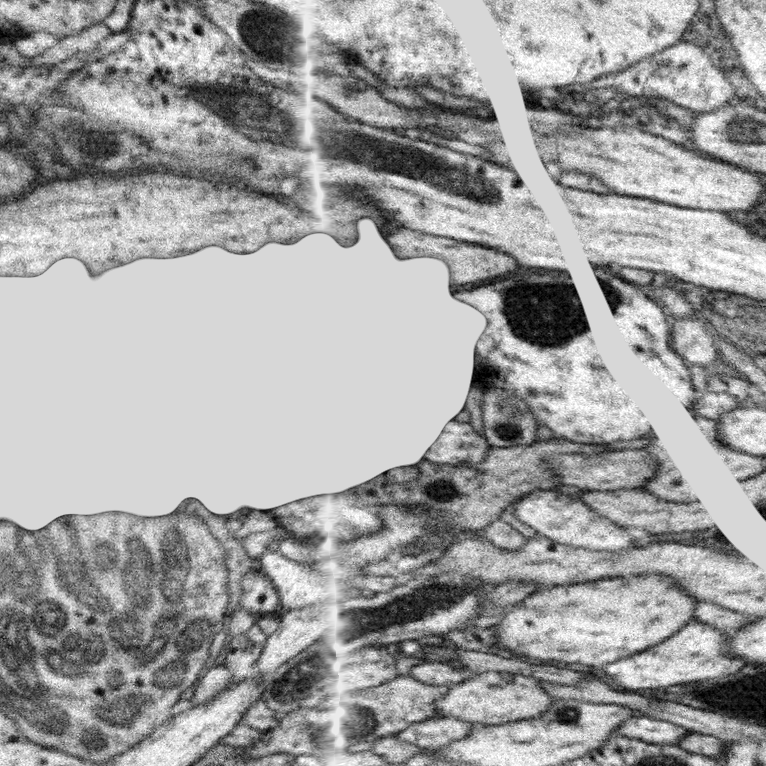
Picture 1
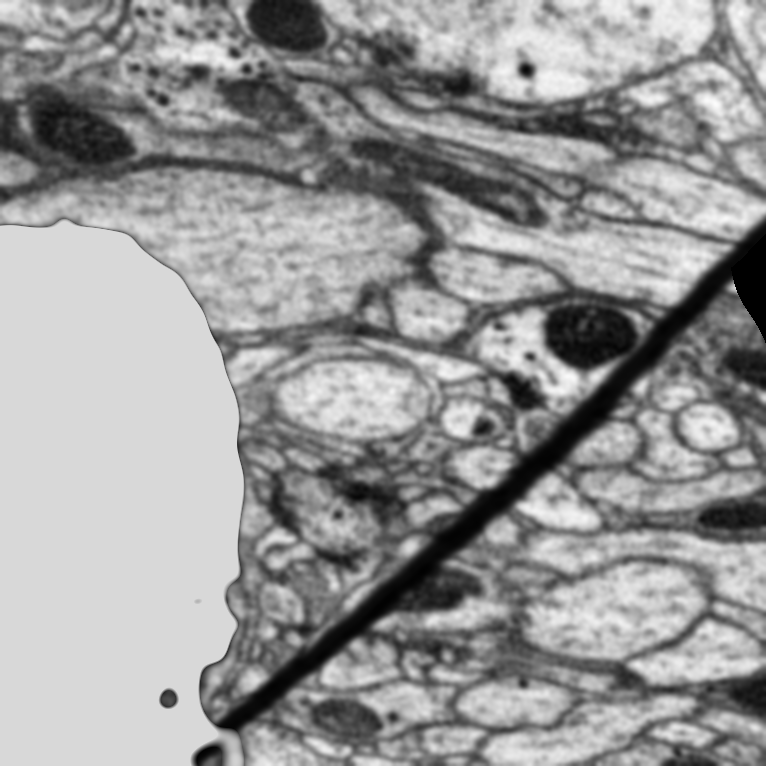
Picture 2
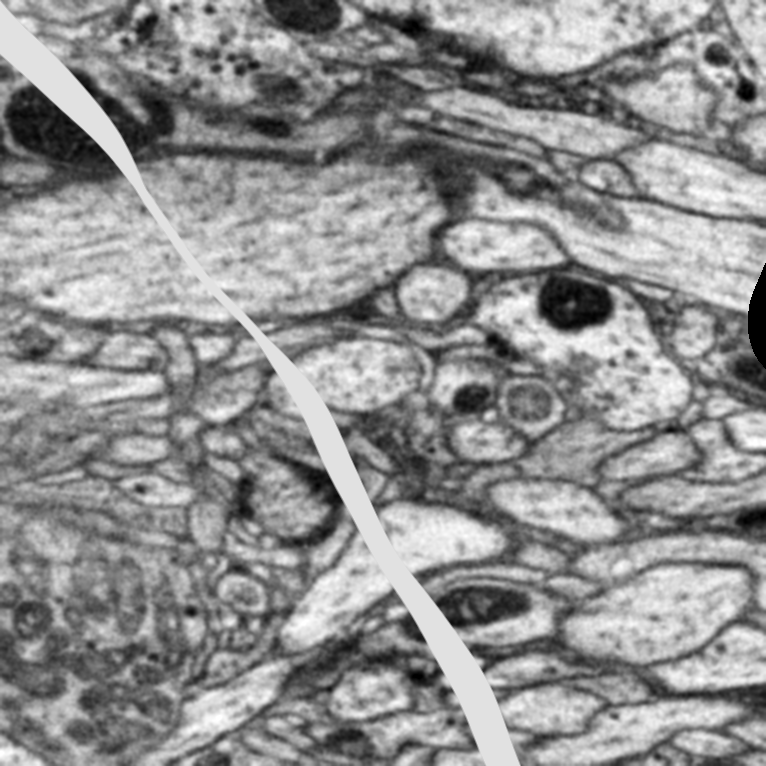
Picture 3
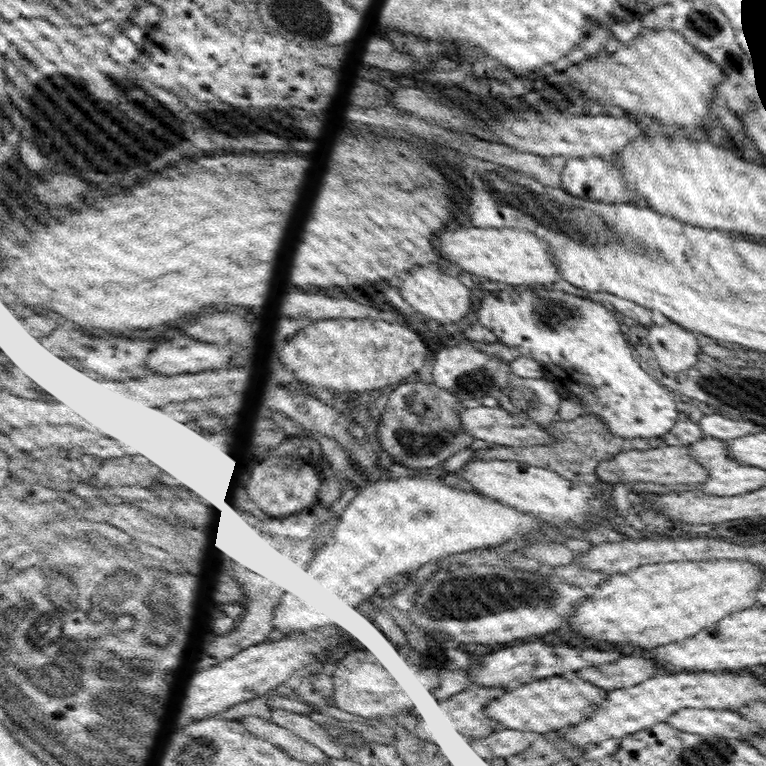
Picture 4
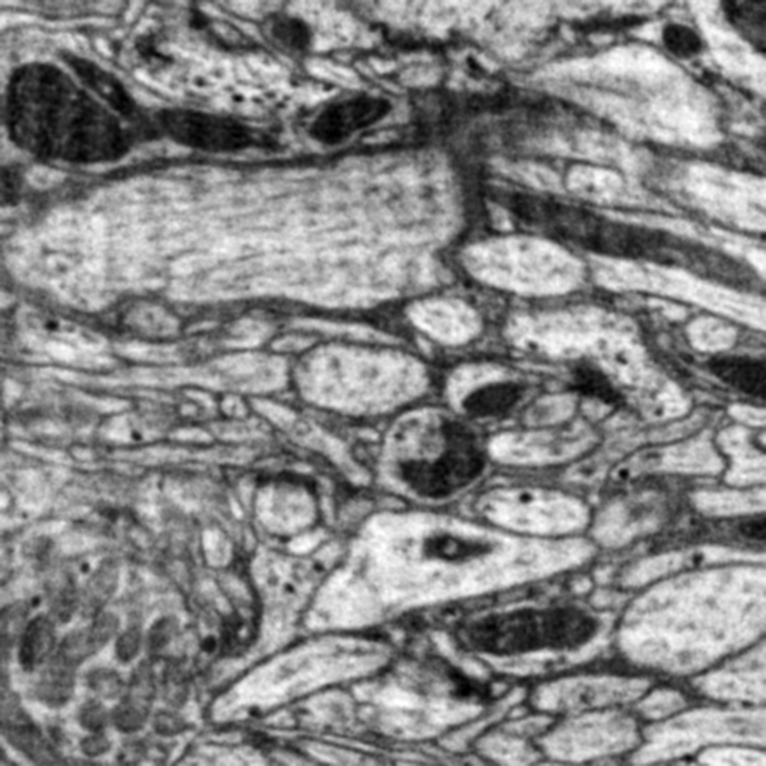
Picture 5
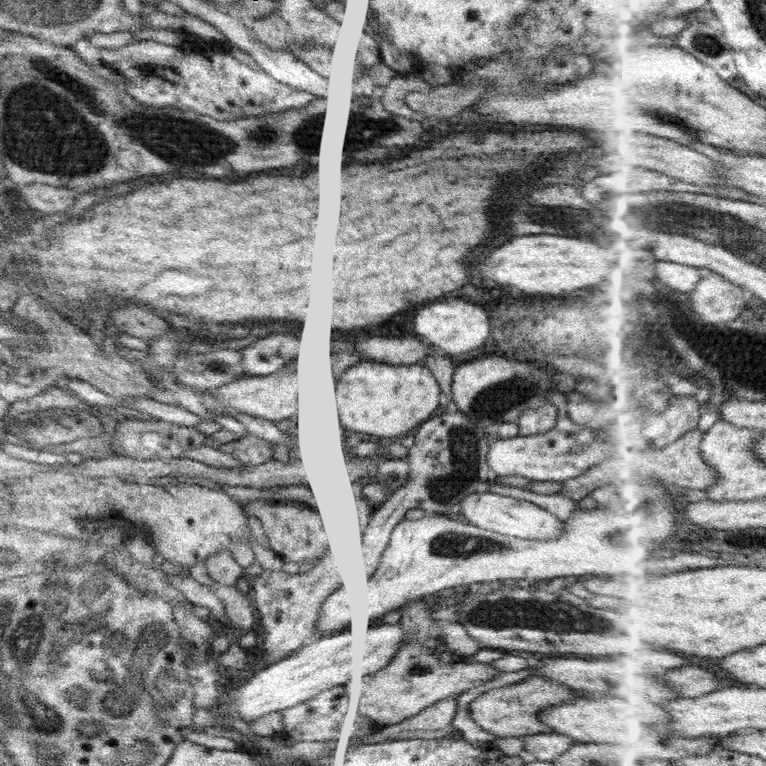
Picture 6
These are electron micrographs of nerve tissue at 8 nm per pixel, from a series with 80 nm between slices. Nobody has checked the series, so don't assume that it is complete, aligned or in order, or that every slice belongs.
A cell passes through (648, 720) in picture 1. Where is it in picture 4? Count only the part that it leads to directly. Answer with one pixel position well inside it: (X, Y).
(719, 723)

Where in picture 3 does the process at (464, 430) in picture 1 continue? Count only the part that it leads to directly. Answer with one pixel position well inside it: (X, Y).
(476, 442)

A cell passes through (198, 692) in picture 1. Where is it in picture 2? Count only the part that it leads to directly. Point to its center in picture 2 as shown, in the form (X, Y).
(256, 679)

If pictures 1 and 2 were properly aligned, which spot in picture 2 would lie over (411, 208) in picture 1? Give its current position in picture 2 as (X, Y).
(440, 219)

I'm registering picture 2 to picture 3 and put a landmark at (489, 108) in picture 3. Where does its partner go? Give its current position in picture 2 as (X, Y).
(479, 131)

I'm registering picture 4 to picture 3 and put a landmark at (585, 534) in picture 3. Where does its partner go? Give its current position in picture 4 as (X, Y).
(578, 525)

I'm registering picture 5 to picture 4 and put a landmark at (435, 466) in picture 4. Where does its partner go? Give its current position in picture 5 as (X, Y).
(451, 500)

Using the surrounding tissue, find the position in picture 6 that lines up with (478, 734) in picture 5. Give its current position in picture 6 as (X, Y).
(456, 699)

